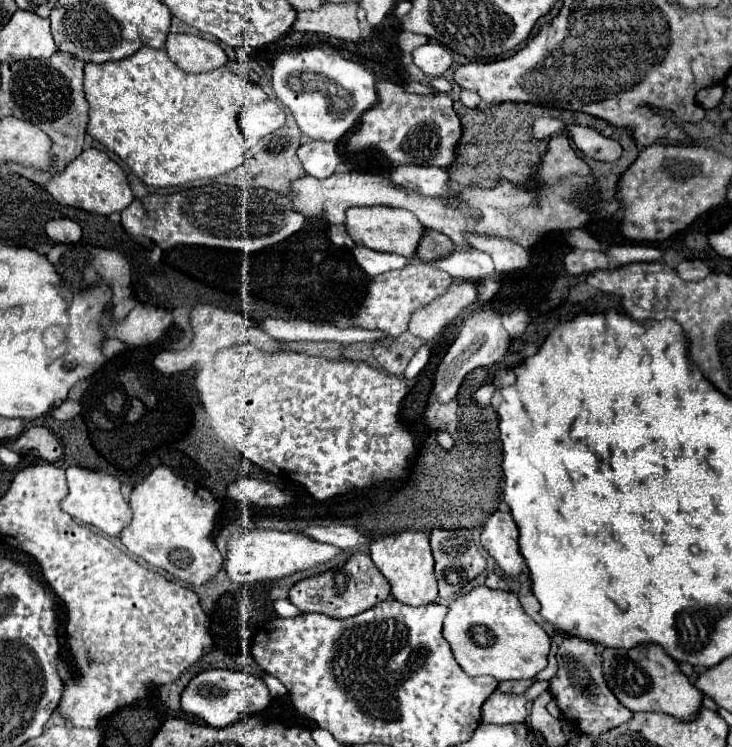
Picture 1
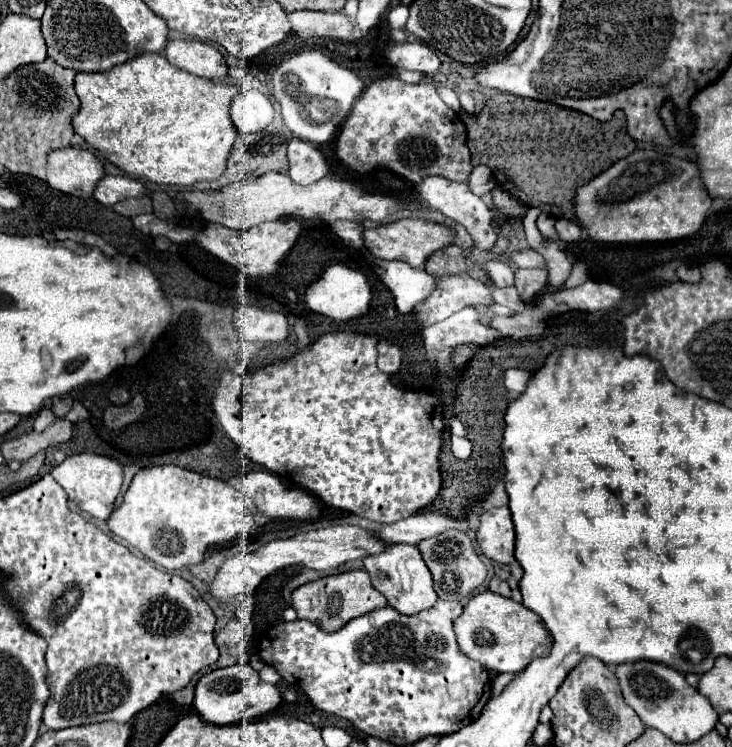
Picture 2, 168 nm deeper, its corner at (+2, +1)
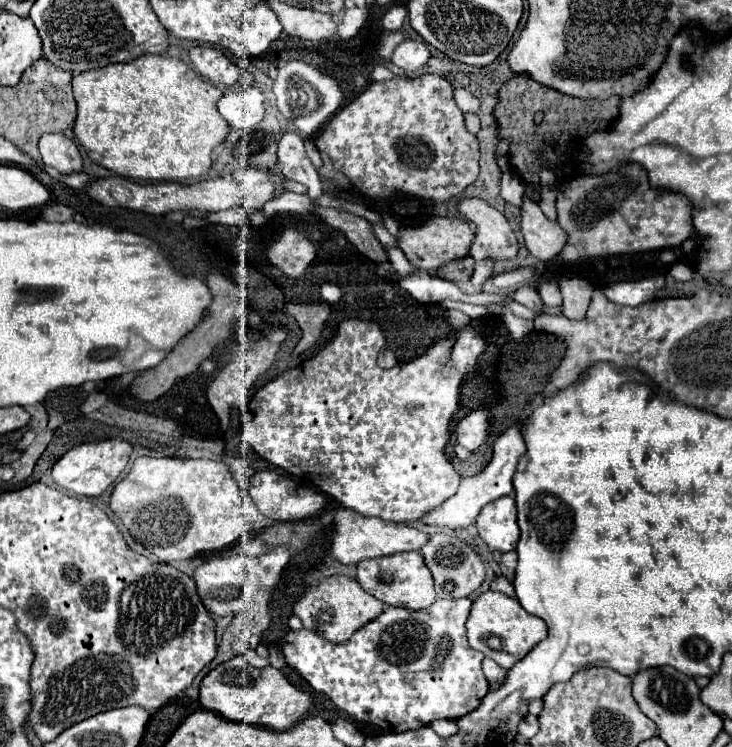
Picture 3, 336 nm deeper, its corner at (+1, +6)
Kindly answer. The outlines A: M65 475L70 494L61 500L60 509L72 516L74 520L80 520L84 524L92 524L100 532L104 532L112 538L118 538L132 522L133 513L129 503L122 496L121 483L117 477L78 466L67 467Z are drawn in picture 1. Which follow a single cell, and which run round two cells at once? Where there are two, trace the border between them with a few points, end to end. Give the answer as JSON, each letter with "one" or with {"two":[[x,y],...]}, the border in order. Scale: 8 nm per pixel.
{"A":"one"}

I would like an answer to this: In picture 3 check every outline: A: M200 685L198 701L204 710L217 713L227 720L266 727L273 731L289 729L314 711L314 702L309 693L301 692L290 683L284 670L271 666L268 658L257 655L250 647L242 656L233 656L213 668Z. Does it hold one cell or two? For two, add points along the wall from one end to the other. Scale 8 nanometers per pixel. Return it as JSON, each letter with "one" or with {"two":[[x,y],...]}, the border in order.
{"A":{"two":[[243,655],[242,657],[251,665],[257,667],[270,666]]}}

